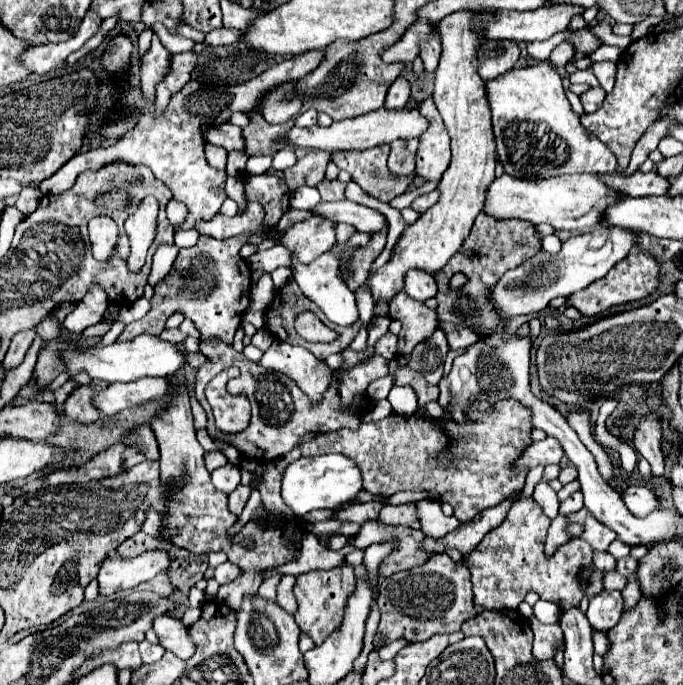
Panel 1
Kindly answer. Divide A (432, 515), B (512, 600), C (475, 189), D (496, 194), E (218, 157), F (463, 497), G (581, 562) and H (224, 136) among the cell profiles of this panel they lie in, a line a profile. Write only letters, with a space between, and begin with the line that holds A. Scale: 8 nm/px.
A
B G
C
D
E
F
H

